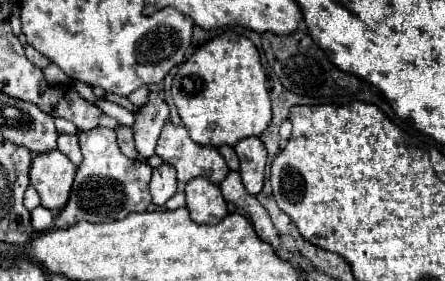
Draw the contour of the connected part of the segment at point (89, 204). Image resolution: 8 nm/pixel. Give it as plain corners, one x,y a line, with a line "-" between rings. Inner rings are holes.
93,128
89,132
81,132
79,146
81,146
83,162
77,168
67,204
55,216
57,228
67,230
81,220
93,224
115,222
131,212
145,212
151,206
151,194
149,194
151,166
123,156
117,146
113,130

